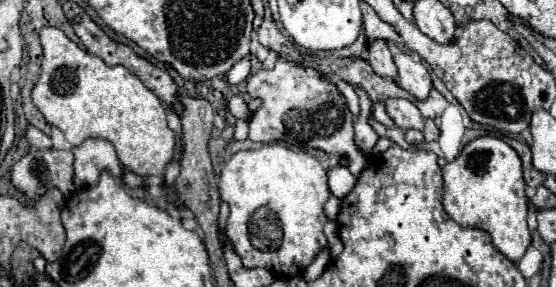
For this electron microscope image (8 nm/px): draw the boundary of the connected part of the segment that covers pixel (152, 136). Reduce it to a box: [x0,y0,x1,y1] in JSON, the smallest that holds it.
[31,28,177,178]

